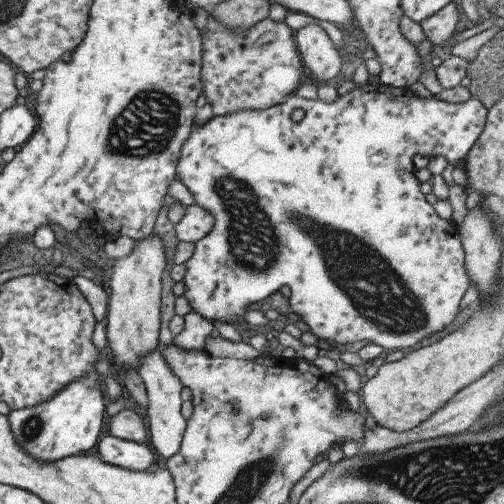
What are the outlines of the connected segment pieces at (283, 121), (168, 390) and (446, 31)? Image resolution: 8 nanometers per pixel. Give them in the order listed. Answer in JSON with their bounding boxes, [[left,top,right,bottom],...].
[[175,82,486,353],[137,348,186,459],[419,2,457,45]]

